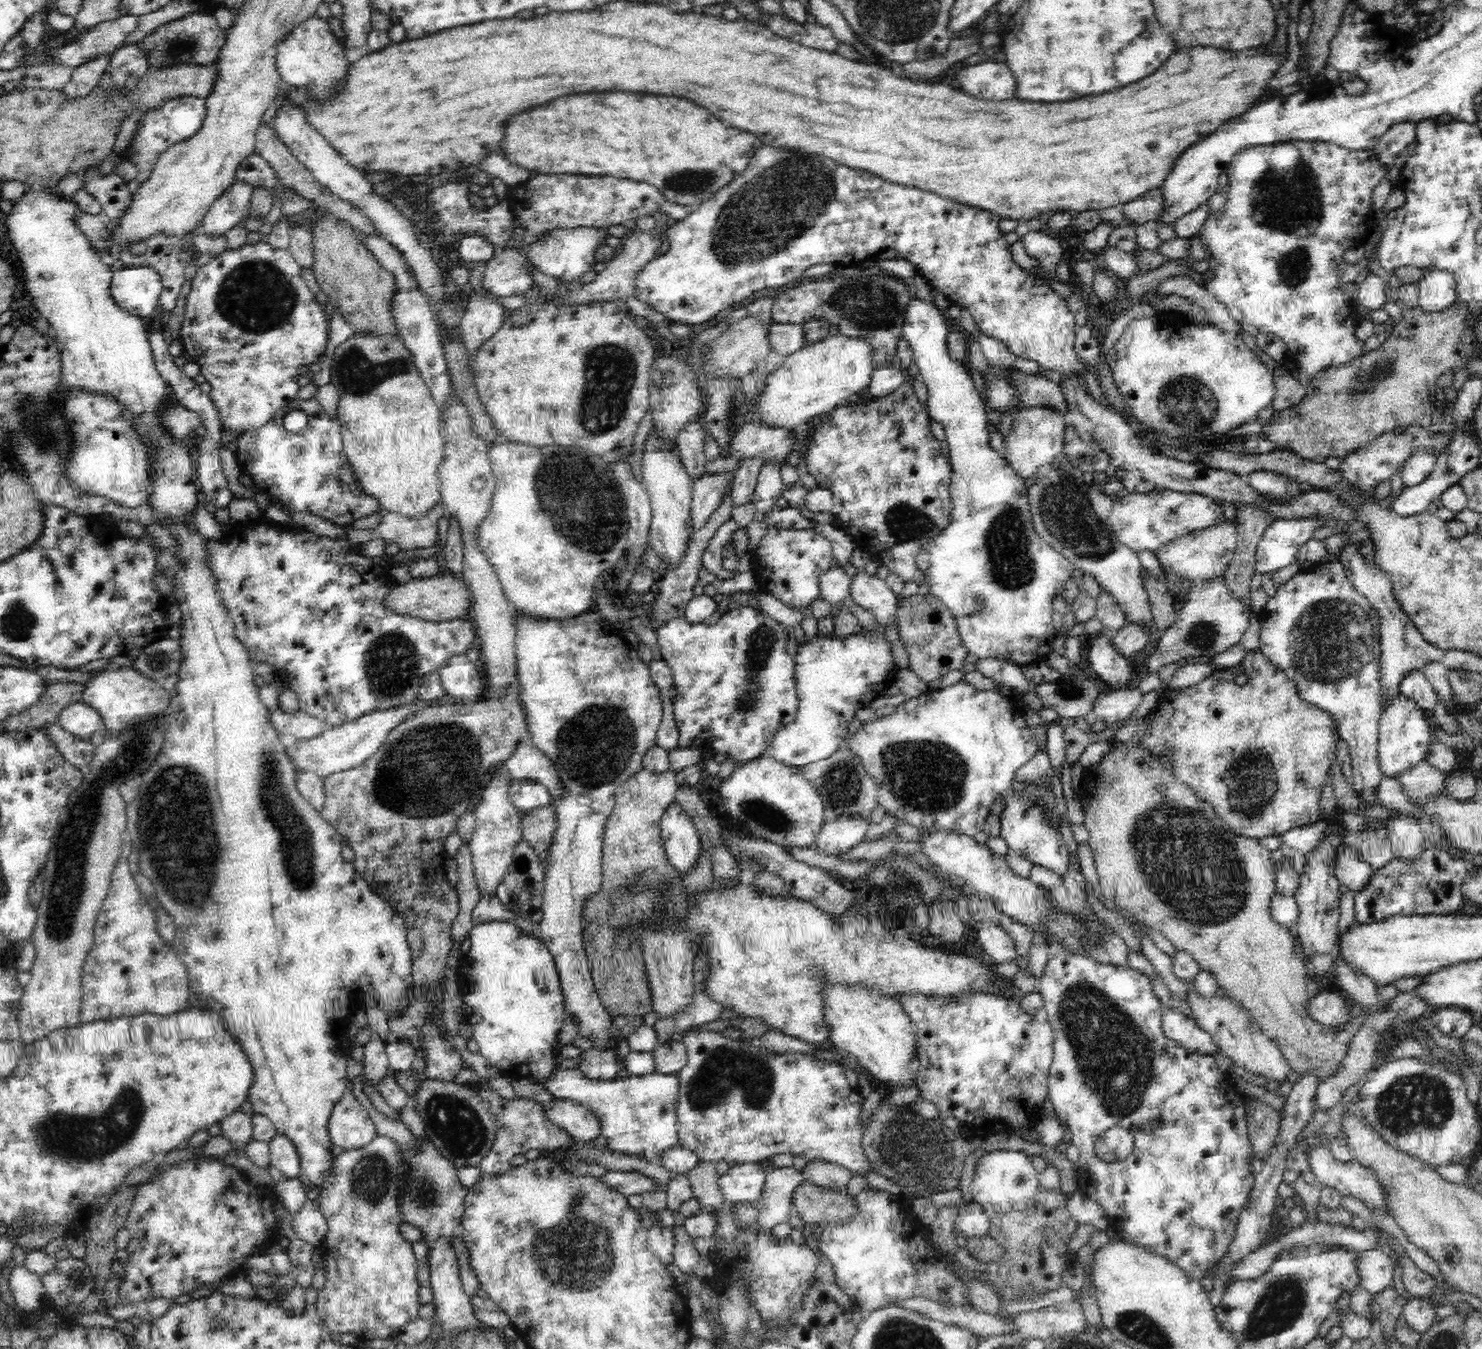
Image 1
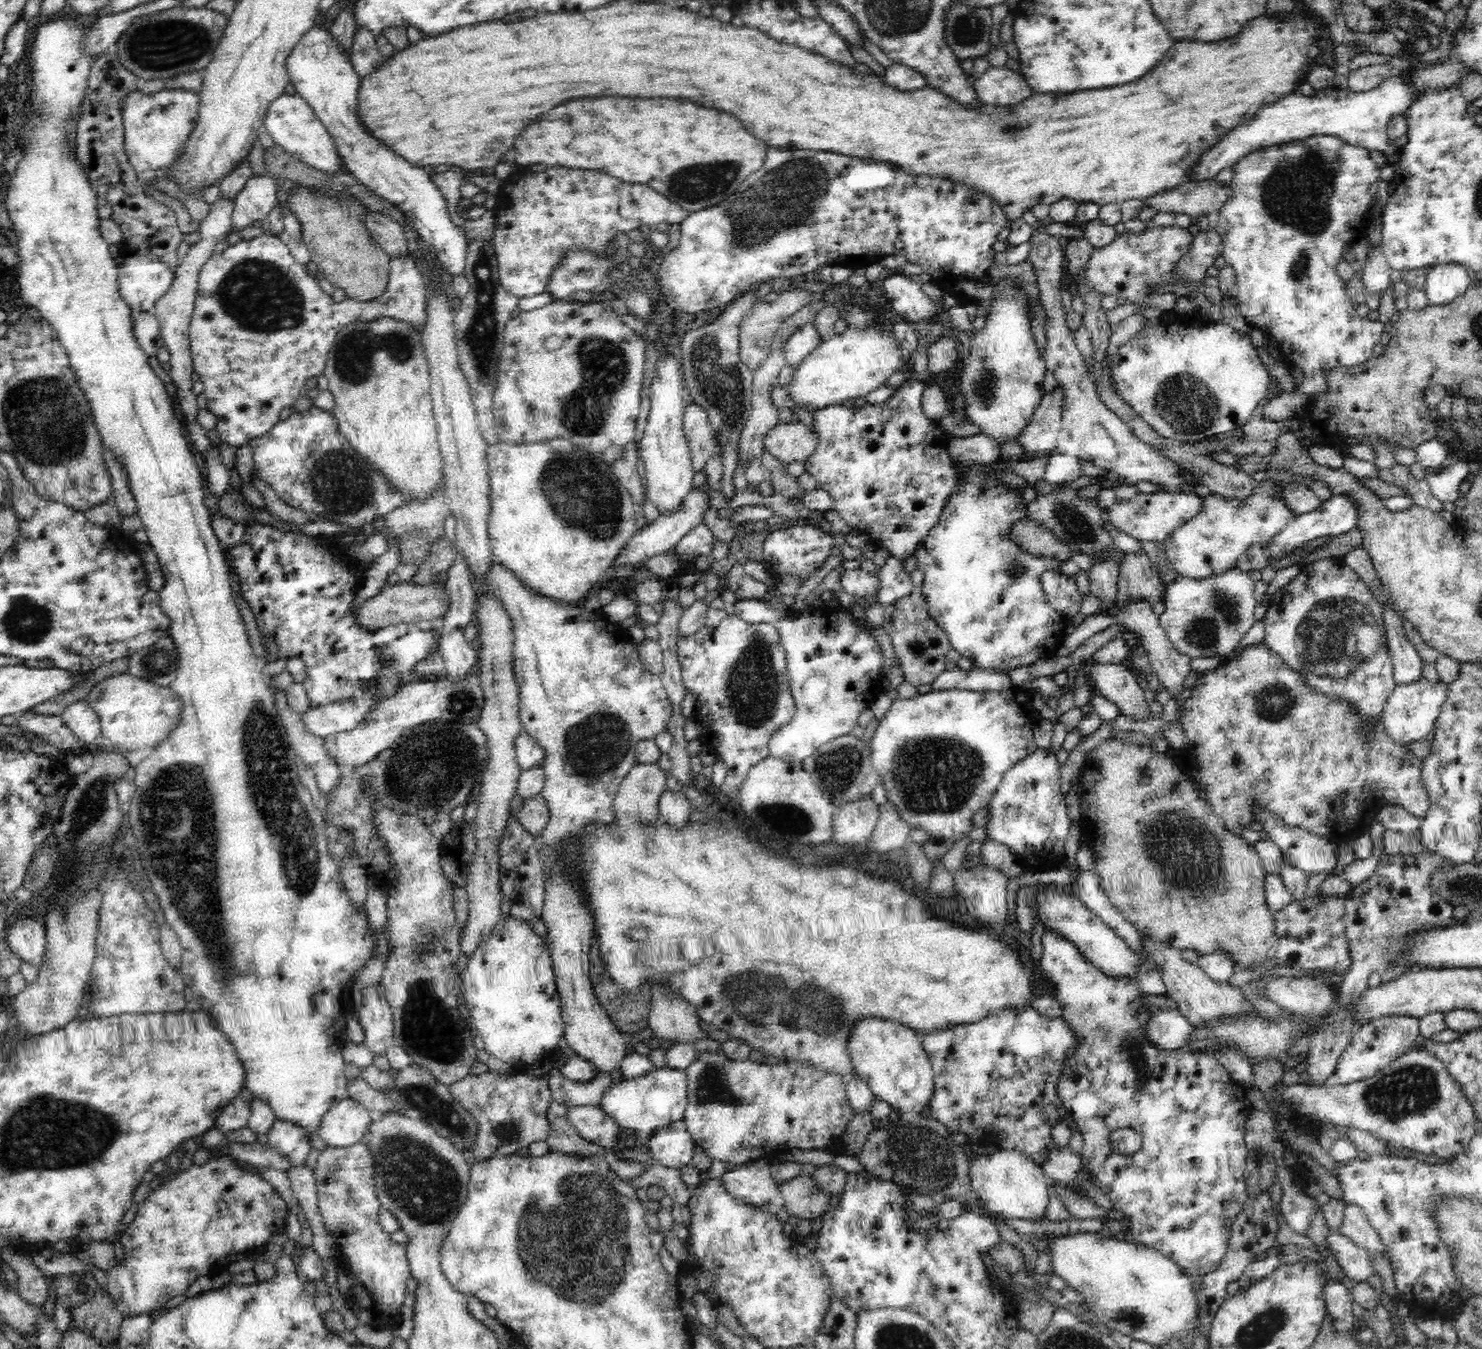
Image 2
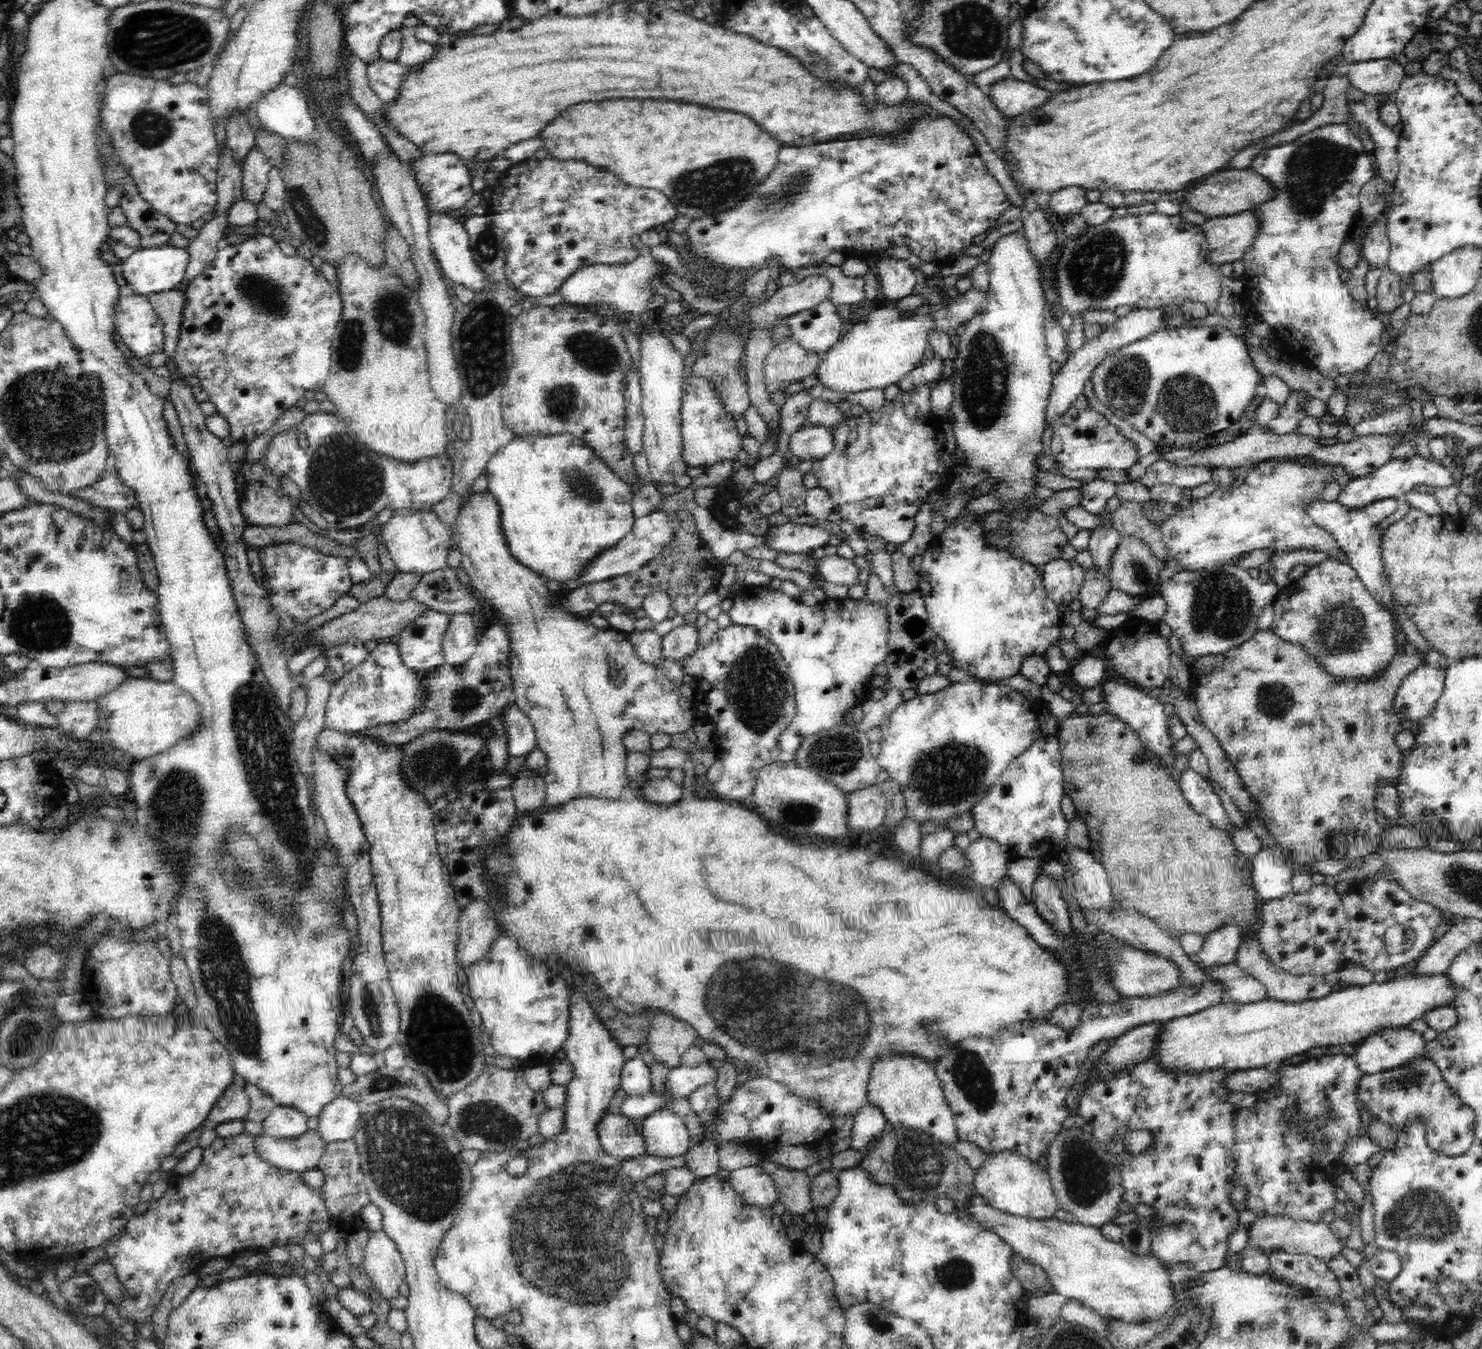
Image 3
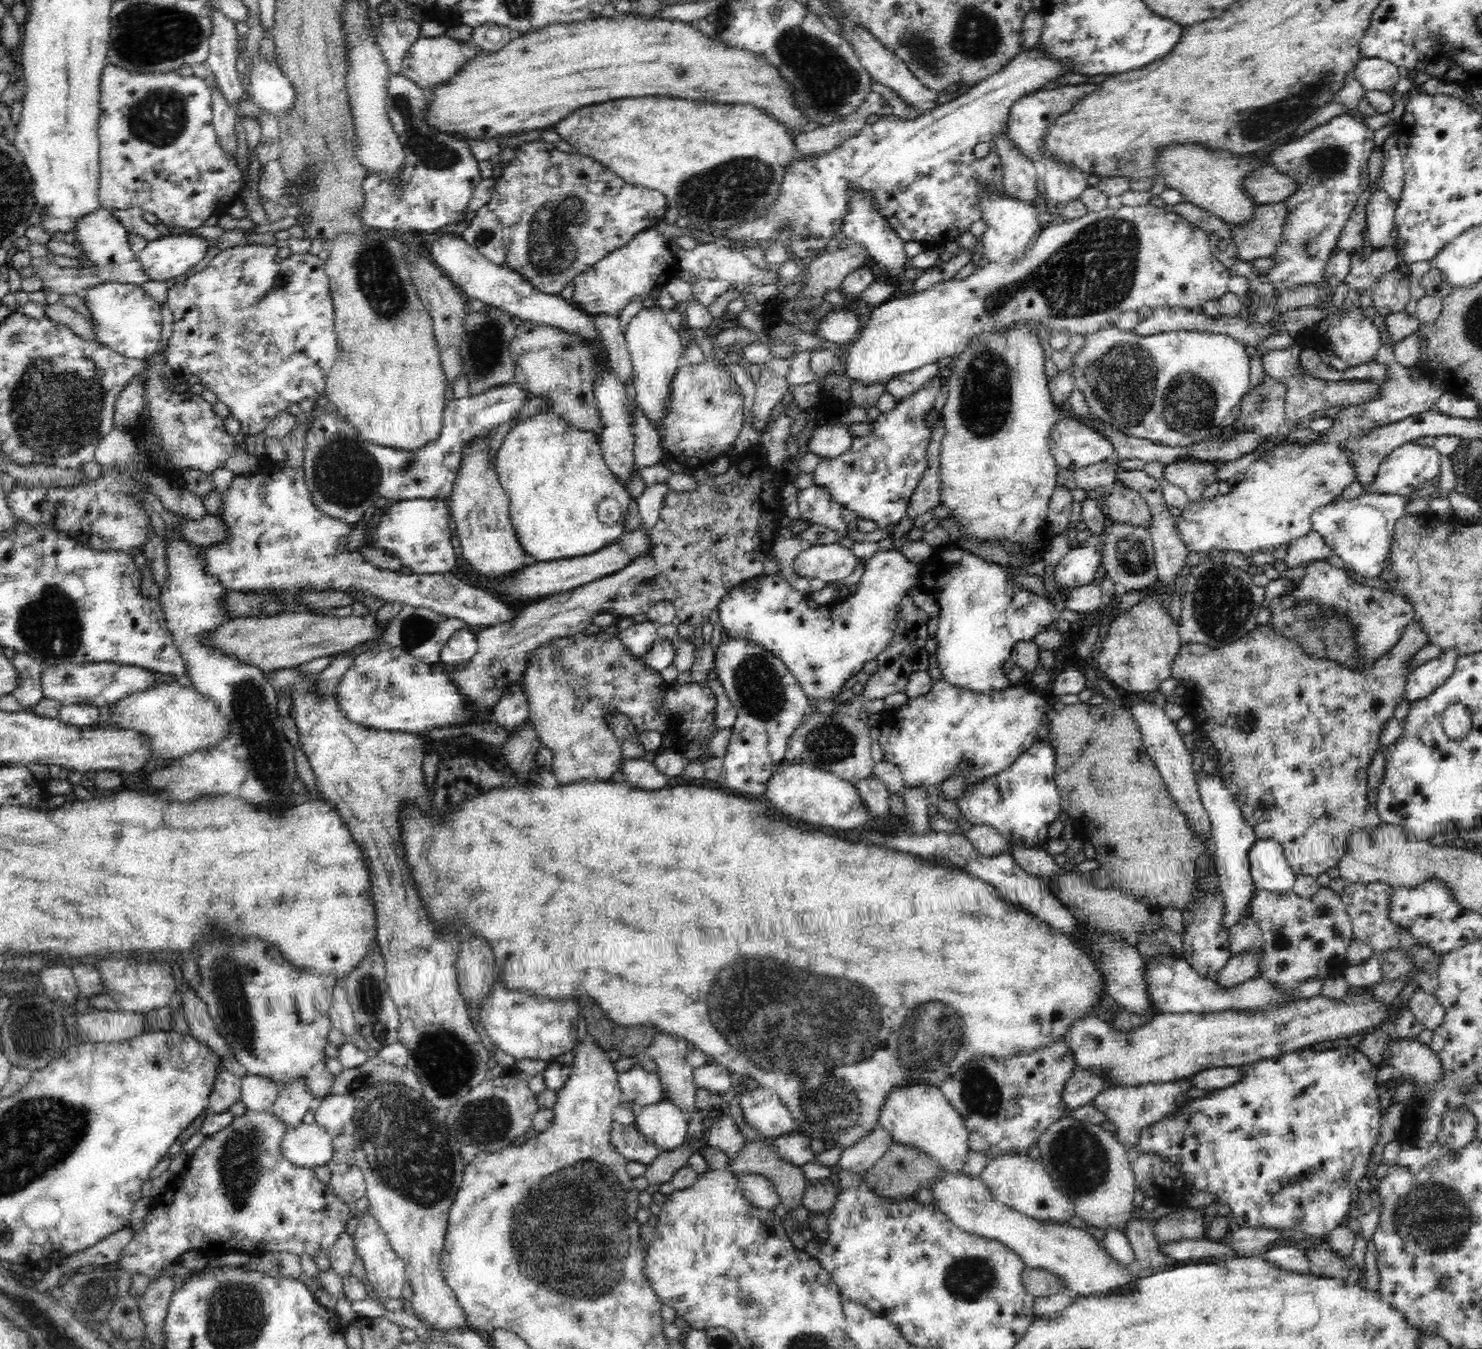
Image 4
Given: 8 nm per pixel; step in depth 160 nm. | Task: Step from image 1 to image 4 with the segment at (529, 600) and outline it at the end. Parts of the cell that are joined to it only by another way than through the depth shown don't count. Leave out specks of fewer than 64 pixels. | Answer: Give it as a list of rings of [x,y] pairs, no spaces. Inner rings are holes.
[[[542,411],[525,420],[518,419],[502,440],[494,469],[500,485],[509,496],[509,513],[518,542],[531,560],[557,561],[586,556],[616,542],[625,533],[624,517],[628,514],[632,497],[606,466],[599,436],[594,432],[570,428],[558,413]],[[607,498],[614,498],[621,508],[621,517],[613,525],[605,525],[598,519],[598,504]]]

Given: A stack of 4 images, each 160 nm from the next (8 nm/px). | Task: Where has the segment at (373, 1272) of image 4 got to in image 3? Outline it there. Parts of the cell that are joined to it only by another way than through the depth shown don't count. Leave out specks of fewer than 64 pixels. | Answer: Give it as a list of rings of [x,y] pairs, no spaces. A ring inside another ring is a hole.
[[[369,1232],[367,1246],[364,1248],[364,1268],[378,1289],[382,1298],[390,1300],[399,1294],[400,1286],[406,1278],[406,1267],[397,1245],[383,1232]]]

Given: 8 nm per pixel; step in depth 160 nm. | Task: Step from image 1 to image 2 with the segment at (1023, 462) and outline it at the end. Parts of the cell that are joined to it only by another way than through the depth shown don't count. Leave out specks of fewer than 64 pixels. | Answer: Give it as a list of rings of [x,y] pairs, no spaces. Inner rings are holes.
[[[1060,386],[1045,393],[1032,418],[1026,422],[1024,430],[1018,436],[1018,443],[1027,454],[1022,461],[1040,458],[1044,456],[1044,452],[1050,450],[1051,455],[1054,453],[1060,432],[1060,414],[1064,408],[1063,396],[1063,389]]]

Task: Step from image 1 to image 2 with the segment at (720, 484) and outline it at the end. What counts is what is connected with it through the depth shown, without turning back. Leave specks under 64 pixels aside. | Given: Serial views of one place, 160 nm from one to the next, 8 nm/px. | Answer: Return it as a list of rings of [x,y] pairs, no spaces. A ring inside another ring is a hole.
[[[704,483],[698,488],[693,488],[687,495],[680,508],[676,513],[670,513],[665,517],[659,515],[658,518],[652,521],[648,521],[647,524],[640,528],[632,537],[629,538],[628,542],[625,544],[625,547],[622,548],[620,554],[614,559],[611,570],[616,570],[620,566],[626,566],[626,564],[636,564],[642,562],[643,560],[648,560],[656,554],[662,554],[670,550],[671,547],[676,546],[677,542],[690,530],[694,530],[696,526],[704,524],[704,512],[710,506],[708,505],[708,491],[710,491],[709,485]]]

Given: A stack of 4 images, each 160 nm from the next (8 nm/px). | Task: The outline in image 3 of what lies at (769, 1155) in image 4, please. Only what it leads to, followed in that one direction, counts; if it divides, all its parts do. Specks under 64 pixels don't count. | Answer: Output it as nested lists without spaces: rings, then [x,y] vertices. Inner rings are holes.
[[[764,1156],[760,1162],[766,1174],[773,1178],[781,1202],[792,1215],[804,1215],[814,1211],[811,1201],[811,1177],[805,1170],[790,1170]]]

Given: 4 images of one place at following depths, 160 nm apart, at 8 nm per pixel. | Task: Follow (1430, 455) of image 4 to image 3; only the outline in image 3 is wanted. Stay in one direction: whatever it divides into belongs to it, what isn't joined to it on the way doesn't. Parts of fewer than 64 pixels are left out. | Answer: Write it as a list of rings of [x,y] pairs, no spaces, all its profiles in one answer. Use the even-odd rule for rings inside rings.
[[[1416,454],[1411,458],[1390,459],[1372,474],[1352,479],[1340,490],[1336,501],[1342,504],[1342,507],[1346,507],[1348,512],[1353,512],[1354,509],[1364,509],[1366,505],[1385,498],[1403,500],[1404,494],[1408,494],[1416,484],[1445,489],[1447,486],[1453,485],[1454,480],[1453,471],[1448,469],[1447,465],[1436,463],[1436,461],[1432,461],[1432,458]]]

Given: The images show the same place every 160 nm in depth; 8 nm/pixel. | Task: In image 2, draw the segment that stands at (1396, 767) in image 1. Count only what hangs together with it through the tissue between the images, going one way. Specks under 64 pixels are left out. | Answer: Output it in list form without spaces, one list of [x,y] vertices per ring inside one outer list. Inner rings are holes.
[[[1425,677],[1408,684],[1397,684],[1388,697],[1383,708],[1382,724],[1388,731],[1391,740],[1400,746],[1410,746],[1418,740],[1429,740],[1436,726],[1441,706],[1446,700],[1447,685],[1445,682],[1430,682]]]

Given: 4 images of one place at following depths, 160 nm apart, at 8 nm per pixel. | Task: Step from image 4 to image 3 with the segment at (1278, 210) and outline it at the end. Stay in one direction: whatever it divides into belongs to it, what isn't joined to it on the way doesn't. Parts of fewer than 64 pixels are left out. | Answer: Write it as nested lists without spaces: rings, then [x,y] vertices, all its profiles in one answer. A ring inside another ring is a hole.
[[[1248,209],[1233,215],[1212,217],[1202,223],[1200,229],[1206,235],[1208,261],[1212,262],[1212,264],[1223,265],[1235,262],[1236,260],[1243,260],[1246,251],[1251,250],[1254,236],[1258,234],[1258,217]]]

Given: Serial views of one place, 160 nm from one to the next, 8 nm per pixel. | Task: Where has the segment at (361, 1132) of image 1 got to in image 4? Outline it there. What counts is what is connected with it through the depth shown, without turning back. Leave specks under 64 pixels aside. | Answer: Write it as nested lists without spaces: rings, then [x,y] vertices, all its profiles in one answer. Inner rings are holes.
[[[326,1095],[315,1110],[315,1121],[333,1137],[351,1129],[356,1098],[352,1095]]]

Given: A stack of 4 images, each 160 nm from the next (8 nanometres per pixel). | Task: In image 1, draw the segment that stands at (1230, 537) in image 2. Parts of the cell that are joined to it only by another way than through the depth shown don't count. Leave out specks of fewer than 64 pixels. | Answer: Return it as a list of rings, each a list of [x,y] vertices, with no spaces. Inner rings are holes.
[[[1226,519],[1212,528],[1196,531],[1188,536],[1176,538],[1167,545],[1161,546],[1155,553],[1163,568],[1170,568],[1173,574],[1184,580],[1203,583],[1208,579],[1222,577],[1230,560],[1234,558],[1238,542],[1237,526],[1234,521]]]

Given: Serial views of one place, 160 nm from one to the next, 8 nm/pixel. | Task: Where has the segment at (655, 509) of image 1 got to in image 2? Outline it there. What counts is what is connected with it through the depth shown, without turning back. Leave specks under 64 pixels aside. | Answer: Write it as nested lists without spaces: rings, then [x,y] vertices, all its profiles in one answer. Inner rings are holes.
[[[660,355],[650,384],[650,410],[639,450],[645,466],[645,494],[662,516],[676,513],[686,495],[692,490],[695,470],[691,452],[683,431],[683,416],[687,406],[682,398],[684,386],[680,360],[674,355]]]

